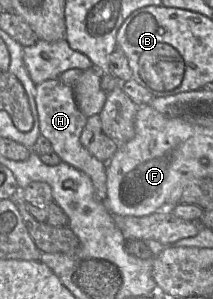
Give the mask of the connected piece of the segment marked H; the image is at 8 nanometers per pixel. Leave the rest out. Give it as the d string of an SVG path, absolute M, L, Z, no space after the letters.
M58 78L37 85L36 106L39 115L40 134L52 144L55 152L63 162L87 174L92 181L97 200L101 201L109 212L106 187L106 164L92 156L80 141L81 133L87 123L86 117L78 108L73 87L63 84Z

